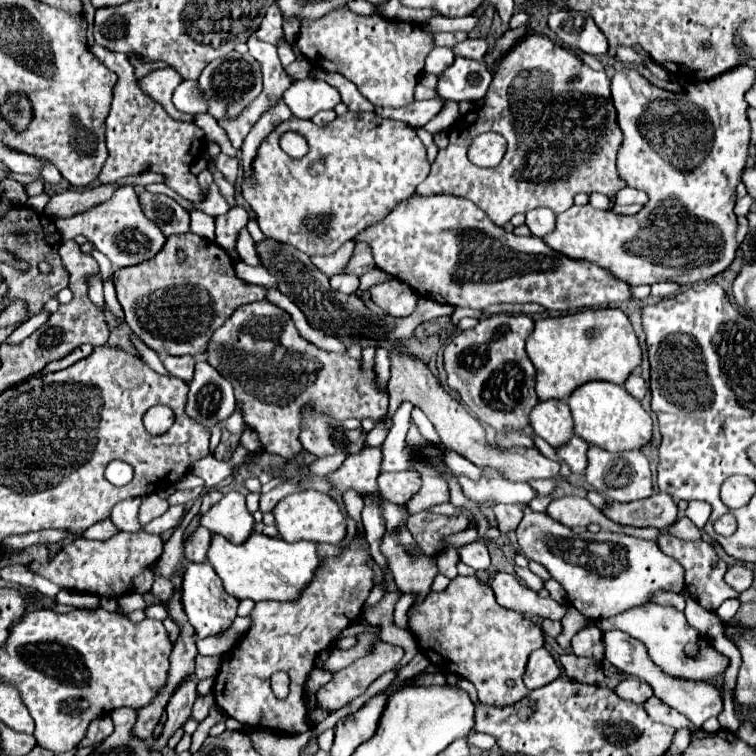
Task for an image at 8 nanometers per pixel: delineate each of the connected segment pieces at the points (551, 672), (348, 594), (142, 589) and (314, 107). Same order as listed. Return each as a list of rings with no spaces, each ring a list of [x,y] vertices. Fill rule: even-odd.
[[[541,648],[529,656],[529,662],[527,662],[527,668],[523,674],[523,682],[529,690],[537,690],[537,688],[557,680],[559,676],[561,676],[559,664],[553,660],[553,656],[545,648]]]
[[[355,538],[355,542],[345,548],[345,554],[325,560],[313,582],[297,600],[255,604],[251,612],[253,626],[227,654],[223,654],[223,664],[215,678],[213,696],[227,716],[251,728],[267,728],[287,734],[303,734],[311,730],[303,702],[303,684],[307,674],[315,668],[317,654],[323,652],[343,628],[357,620],[373,588],[373,572],[365,566],[367,556],[367,548]],[[277,670],[285,670],[291,678],[289,698],[283,702],[277,700],[269,688],[269,678]]]
[[[146,568],[133,583],[134,589],[140,594],[145,594],[149,592],[154,583],[154,574],[151,568]]]
[[[305,78],[293,82],[283,100],[297,118],[313,118],[321,110],[333,110],[341,102],[341,94],[325,80]]]

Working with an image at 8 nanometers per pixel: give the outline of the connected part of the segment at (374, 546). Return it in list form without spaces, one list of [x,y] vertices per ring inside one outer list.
[[[365,504],[365,508],[363,508],[363,526],[365,526],[365,532],[367,532],[371,556],[381,566],[381,570],[385,570],[387,560],[379,550],[379,538],[381,538],[381,532],[385,530],[385,526],[381,524],[381,514],[377,512],[375,504]]]

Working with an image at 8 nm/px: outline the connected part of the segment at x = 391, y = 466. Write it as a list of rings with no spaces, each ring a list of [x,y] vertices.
[[[403,402],[397,412],[393,414],[393,426],[383,442],[383,462],[381,462],[381,474],[385,472],[403,472],[409,470],[407,456],[405,456],[405,436],[411,426],[409,414],[413,410],[413,404]]]

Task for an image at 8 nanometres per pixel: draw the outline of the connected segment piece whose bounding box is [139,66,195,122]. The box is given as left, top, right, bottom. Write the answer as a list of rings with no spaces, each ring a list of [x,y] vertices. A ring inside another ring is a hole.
[[[167,66],[167,68],[159,68],[159,70],[153,70],[149,72],[147,76],[139,78],[139,86],[141,90],[151,98],[155,100],[157,104],[161,104],[165,108],[165,112],[177,120],[177,122],[195,122],[195,116],[191,114],[185,114],[185,112],[179,112],[175,106],[173,106],[173,92],[175,88],[181,84],[181,74],[175,72],[173,66]]]

